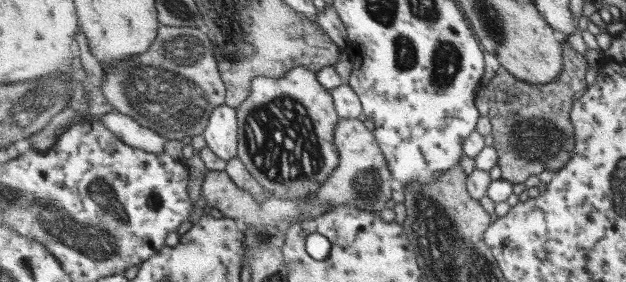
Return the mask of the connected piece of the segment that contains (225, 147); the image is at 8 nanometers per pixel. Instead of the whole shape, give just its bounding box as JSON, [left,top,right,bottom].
[203,104,240,163]

